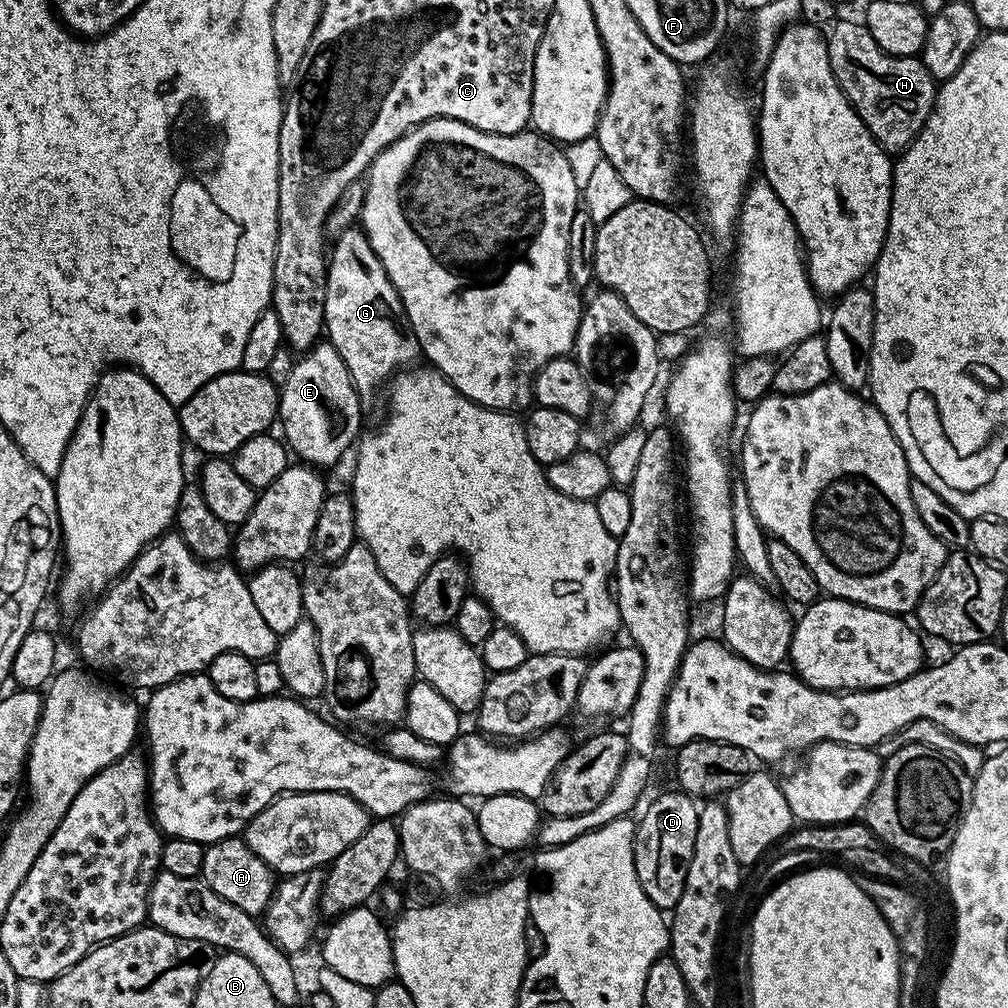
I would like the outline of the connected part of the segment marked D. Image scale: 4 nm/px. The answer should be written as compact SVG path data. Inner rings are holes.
M673 791L662 793L645 810L644 817L636 824L636 838L632 842L638 882L646 898L661 910L675 909L678 898L682 898L690 858L694 858L694 838L698 838L697 801L684 791Z

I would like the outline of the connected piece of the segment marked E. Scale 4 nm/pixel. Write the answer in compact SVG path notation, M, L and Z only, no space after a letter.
M318 342L299 357L300 360L288 372L288 377L278 388L278 424L284 427L282 433L291 455L297 461L303 462L317 470L325 470L331 464L336 464L357 443L361 435L360 404L362 397L350 378L350 370L346 370L346 362L342 362L342 354L334 350L327 342Z

